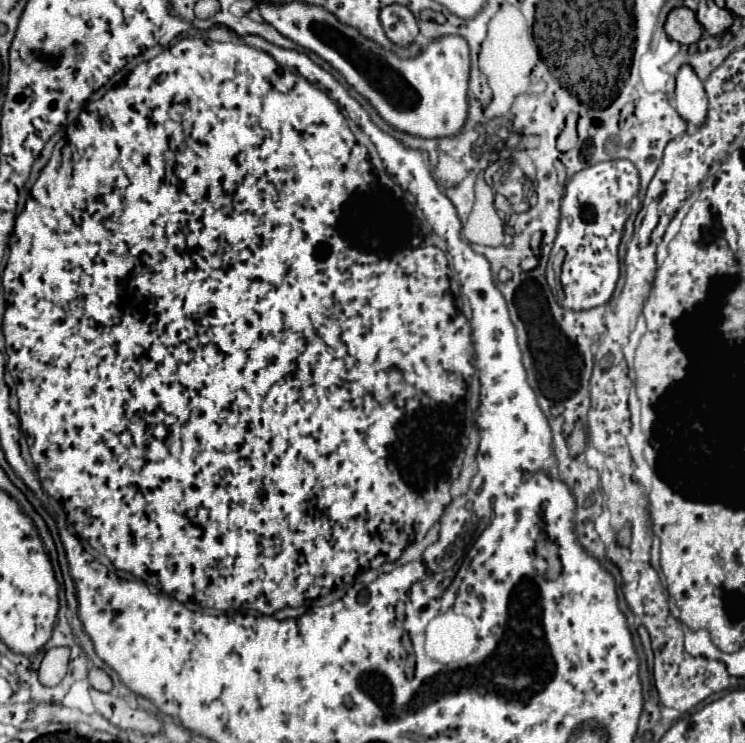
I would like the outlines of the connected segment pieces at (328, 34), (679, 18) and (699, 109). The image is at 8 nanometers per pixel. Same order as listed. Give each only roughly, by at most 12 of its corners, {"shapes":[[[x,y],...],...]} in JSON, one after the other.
{"shapes":[[[260,1],[262,19],[338,69],[394,129],[466,121],[460,35],[400,59],[320,5]],[[676,7],[666,19],[666,33],[682,45],[700,39],[694,11]],[[694,69],[676,73],[676,111],[694,127],[706,119],[708,99]]]}

